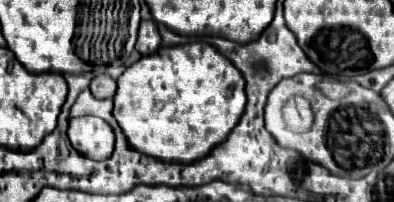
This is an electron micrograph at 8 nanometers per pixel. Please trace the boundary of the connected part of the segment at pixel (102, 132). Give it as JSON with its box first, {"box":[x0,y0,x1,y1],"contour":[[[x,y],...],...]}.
{"box":[67,116,115,160],"contour":[[[97,116],[71,118],[67,136],[71,140],[71,146],[91,160],[107,160],[113,154],[115,136],[111,126],[103,118]]]}

